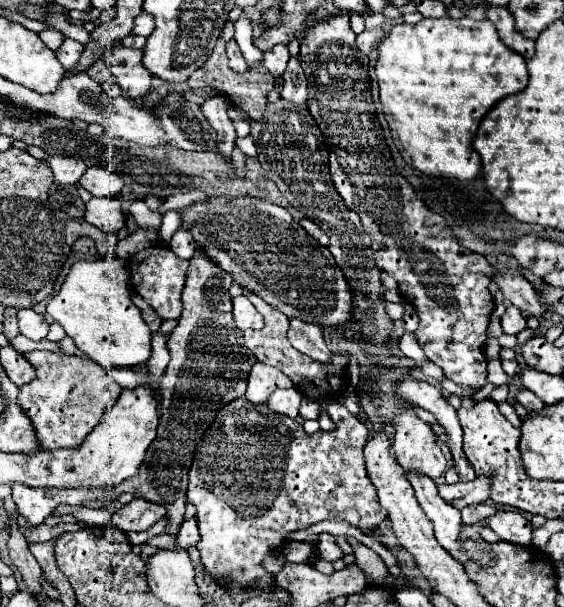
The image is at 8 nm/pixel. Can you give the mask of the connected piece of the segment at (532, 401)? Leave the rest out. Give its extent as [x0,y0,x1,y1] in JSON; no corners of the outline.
[516,388,544,412]

